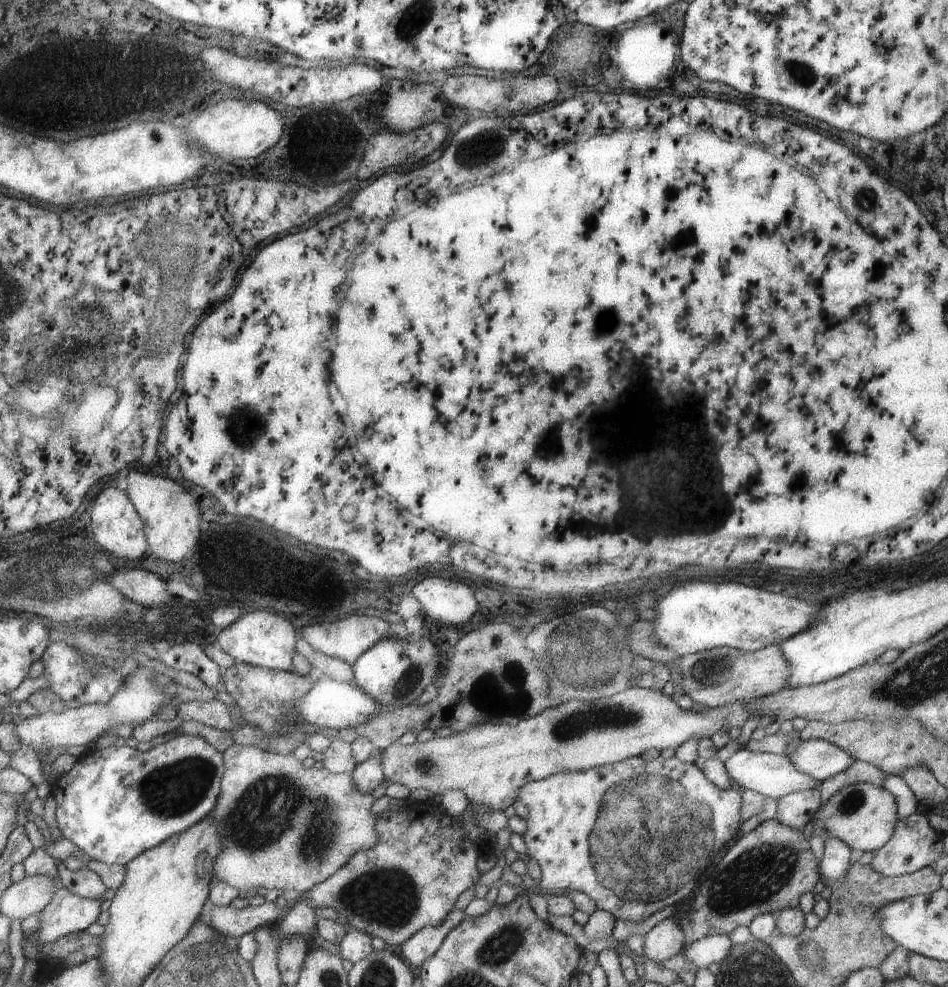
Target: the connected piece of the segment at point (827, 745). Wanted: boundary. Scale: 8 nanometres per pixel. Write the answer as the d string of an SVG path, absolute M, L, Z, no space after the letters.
M803 739L786 756L801 774L819 782L847 768L855 758L850 757L839 744L819 739Z

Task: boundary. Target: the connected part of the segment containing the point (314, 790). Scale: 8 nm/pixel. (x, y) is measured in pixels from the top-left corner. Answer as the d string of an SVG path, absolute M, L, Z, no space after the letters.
M230 745L222 752L224 760L224 773L220 781L220 791L214 804L214 809L209 816L216 822L220 841L222 844L221 852L216 856L213 863L214 880L222 880L227 884L237 888L240 896L243 896L249 888L282 888L283 890L295 890L295 892L305 893L317 883L323 882L328 876L331 876L338 868L341 868L356 852L373 849L380 841L376 831L376 821L378 815L371 812L374 796L371 793L359 792L355 788L352 778L348 773L332 773L327 769L315 769L313 767L305 768L301 761L297 759L292 751L280 755L265 749L259 749L253 745Z

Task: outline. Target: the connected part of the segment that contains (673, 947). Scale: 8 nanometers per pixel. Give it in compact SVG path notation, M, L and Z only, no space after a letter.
M672 916L660 920L643 935L645 958L659 964L662 960L675 956L684 946L684 934L677 920Z

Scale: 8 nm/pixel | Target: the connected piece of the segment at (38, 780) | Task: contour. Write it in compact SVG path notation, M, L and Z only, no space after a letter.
M23 745L19 750L10 754L10 766L24 774L35 785L37 799L42 801L50 794L50 785L41 775L40 763L33 747Z

